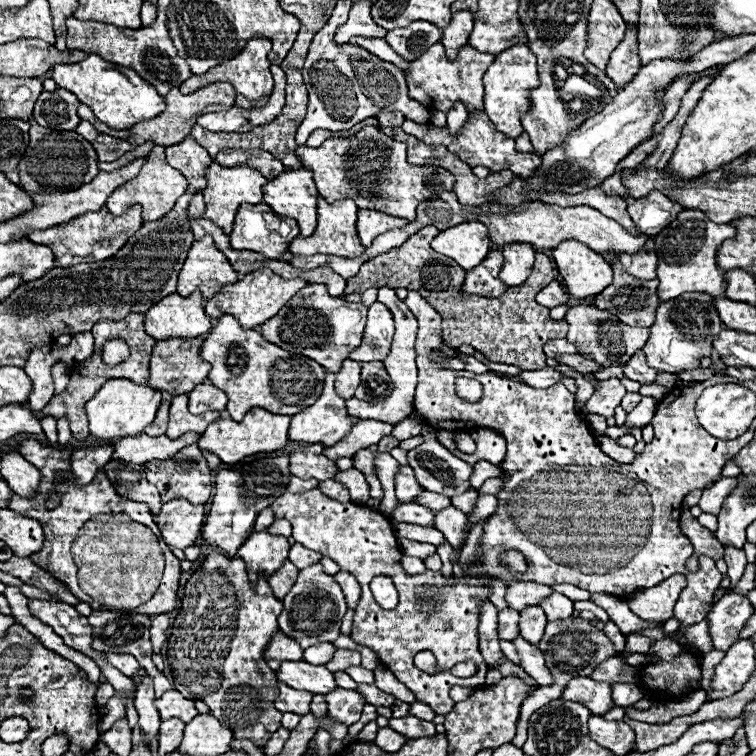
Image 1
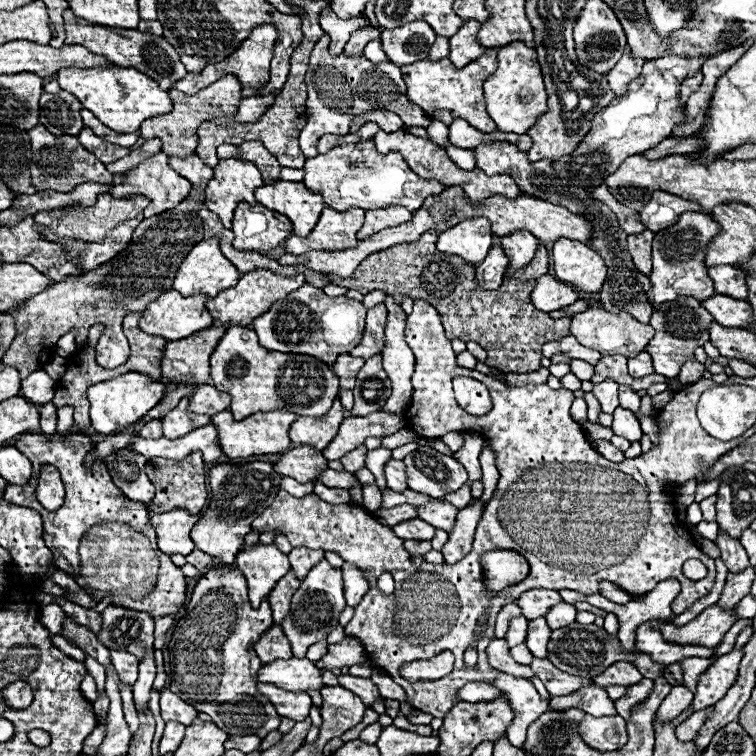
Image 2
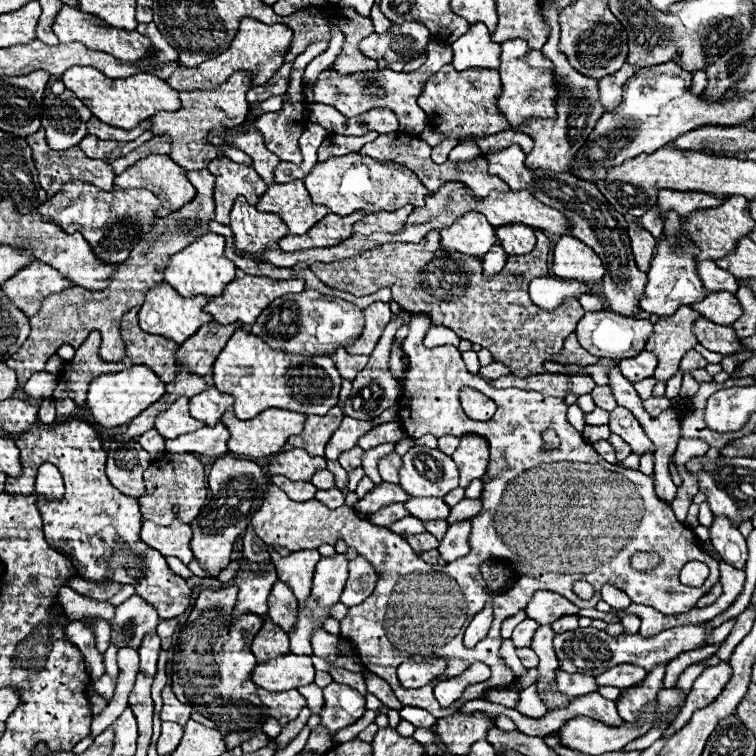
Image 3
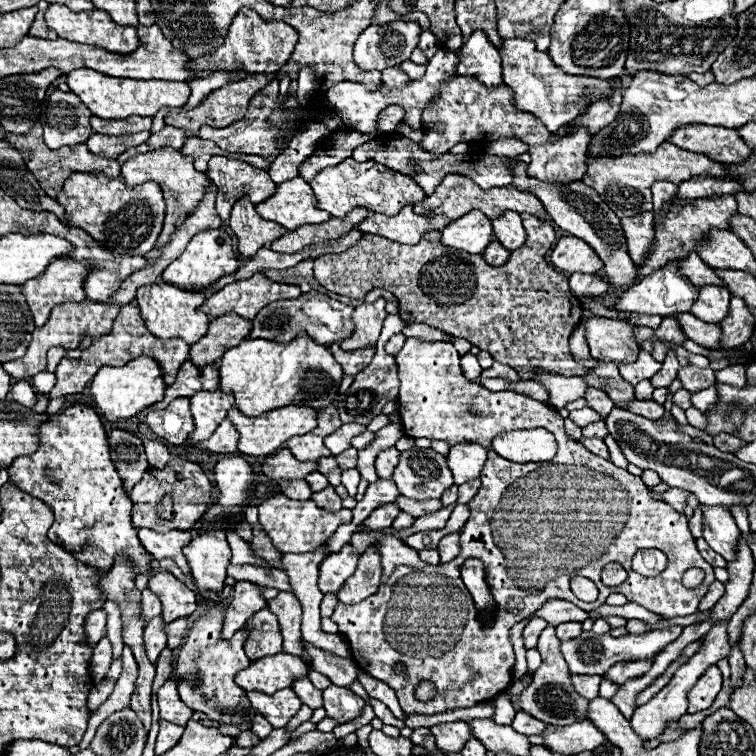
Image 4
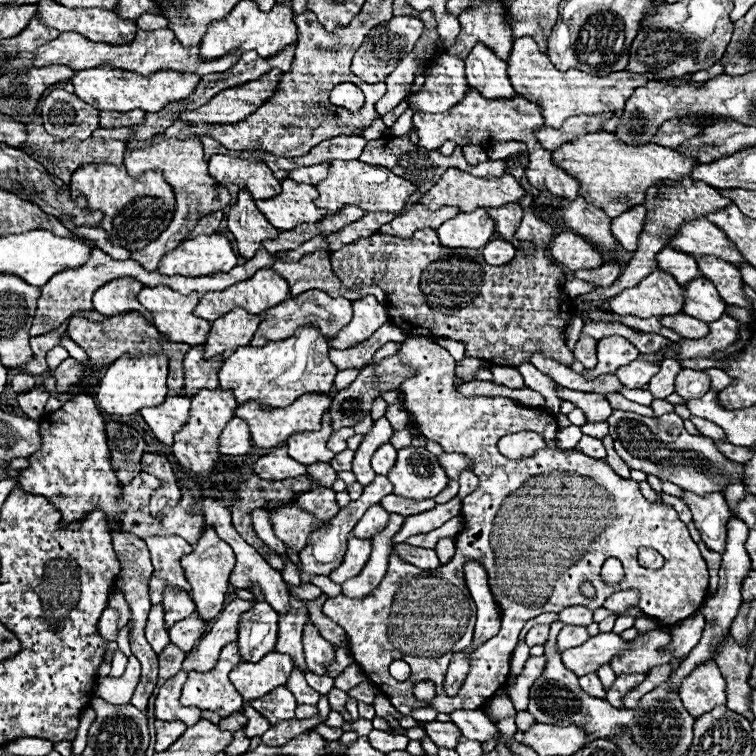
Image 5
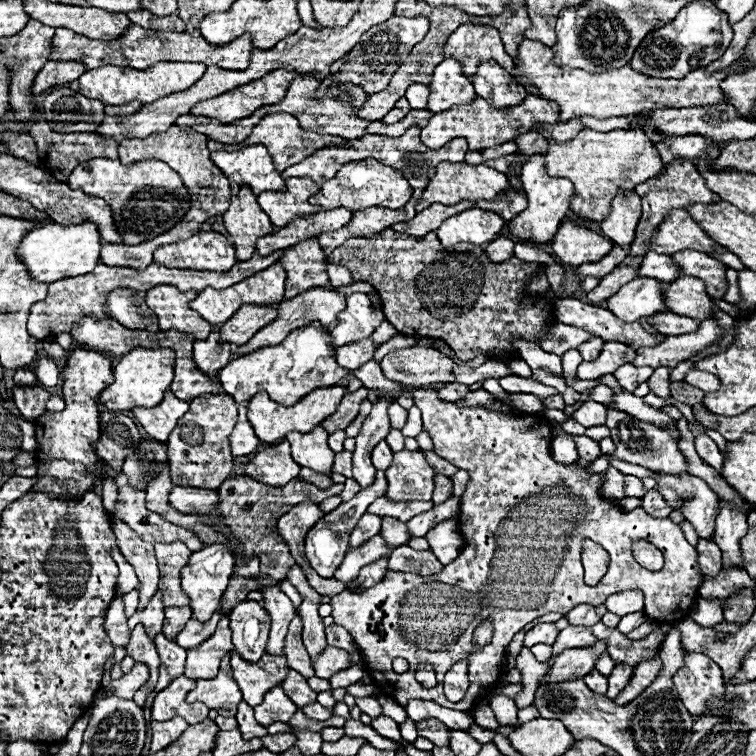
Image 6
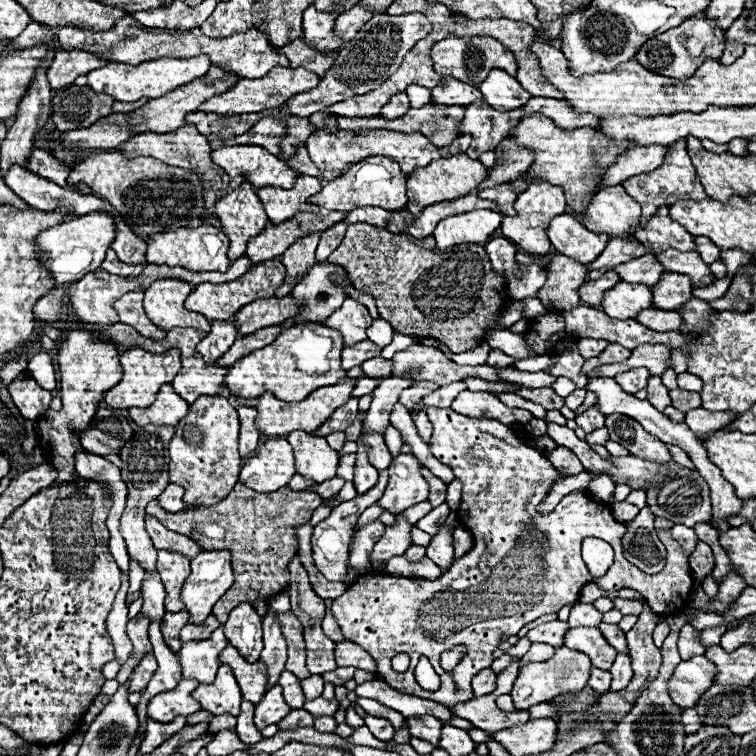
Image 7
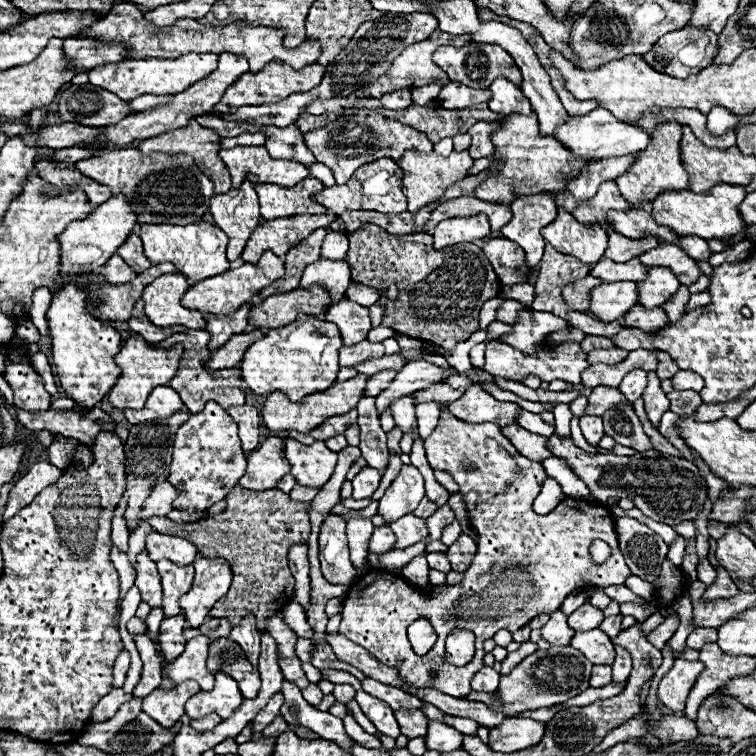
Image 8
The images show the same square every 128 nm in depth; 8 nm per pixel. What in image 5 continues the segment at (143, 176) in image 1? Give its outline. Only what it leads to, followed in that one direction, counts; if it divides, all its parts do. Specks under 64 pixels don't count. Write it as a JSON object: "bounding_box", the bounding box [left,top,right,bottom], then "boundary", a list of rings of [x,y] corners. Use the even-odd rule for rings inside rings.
{"bounding_box":[124,138,230,272],"boundary":[[[170,138],[170,140],[154,142],[142,150],[126,150],[124,166],[132,178],[140,178],[148,170],[160,170],[176,196],[176,212],[170,226],[160,234],[160,238],[156,238],[156,242],[150,242],[144,250],[138,250],[136,254],[130,256],[132,260],[140,262],[146,270],[152,270],[152,272],[158,270],[160,260],[170,252],[170,240],[178,244],[180,240],[186,238],[188,230],[200,220],[200,216],[210,214],[212,210],[222,210],[230,202],[230,192],[224,190],[224,186],[220,186],[208,174],[208,164],[204,162],[204,150],[202,150],[200,138],[190,138],[190,140]]]}

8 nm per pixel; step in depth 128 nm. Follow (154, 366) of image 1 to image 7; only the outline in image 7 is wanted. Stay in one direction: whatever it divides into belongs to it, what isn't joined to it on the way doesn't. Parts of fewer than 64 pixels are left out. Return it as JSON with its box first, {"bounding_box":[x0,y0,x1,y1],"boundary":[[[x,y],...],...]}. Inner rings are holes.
{"bounding_box":[236,296,298,336],"boundary":[[[290,296],[284,298],[262,298],[260,302],[250,302],[248,306],[240,308],[236,314],[236,332],[238,336],[254,334],[260,328],[276,326],[288,320],[298,310],[298,302],[292,302]]]}

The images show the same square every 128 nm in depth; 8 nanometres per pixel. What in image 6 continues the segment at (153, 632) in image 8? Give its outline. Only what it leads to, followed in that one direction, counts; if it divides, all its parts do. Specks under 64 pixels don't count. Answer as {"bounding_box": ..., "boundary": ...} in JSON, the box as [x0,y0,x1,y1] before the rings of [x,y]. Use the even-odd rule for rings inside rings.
{"bounding_box":[143,634,184,721],"boundary":[[[158,634],[154,638],[154,644],[158,648],[158,654],[160,654],[160,674],[155,689],[148,695],[146,699],[143,712],[146,721],[151,721],[151,707],[160,690],[163,690],[170,682],[171,678],[178,678],[184,674],[184,648],[180,648],[174,640],[168,640],[164,634]]]}

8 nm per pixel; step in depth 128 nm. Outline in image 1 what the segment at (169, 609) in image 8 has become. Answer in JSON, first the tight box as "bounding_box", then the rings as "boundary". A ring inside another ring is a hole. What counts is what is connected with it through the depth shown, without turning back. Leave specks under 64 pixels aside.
{"bounding_box":[88,499,204,698],"boundary":[[[185,499],[172,500],[162,505],[156,524],[164,542],[170,548],[188,548],[196,542],[204,520],[204,506],[190,504]],[[98,610],[88,616],[88,622],[92,626],[92,648],[98,652],[114,652],[114,654],[132,654],[140,666],[146,668],[148,676],[152,676],[155,698],[159,698],[172,688],[170,680],[152,664],[152,644],[150,644],[150,618],[132,614],[132,612],[110,612],[110,610]]]}

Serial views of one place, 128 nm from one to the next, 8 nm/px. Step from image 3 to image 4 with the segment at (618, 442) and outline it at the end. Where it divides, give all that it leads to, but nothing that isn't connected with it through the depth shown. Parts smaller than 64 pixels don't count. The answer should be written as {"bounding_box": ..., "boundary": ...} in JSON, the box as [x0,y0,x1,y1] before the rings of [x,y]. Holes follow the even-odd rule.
{"bounding_box":[603,434,628,469],"boundary":[[[608,434],[606,438],[603,439],[608,450],[610,450],[610,460],[616,464],[616,466],[627,469],[628,461],[626,460],[624,454],[622,454],[622,450],[620,450],[620,446],[614,442],[614,438]]]}

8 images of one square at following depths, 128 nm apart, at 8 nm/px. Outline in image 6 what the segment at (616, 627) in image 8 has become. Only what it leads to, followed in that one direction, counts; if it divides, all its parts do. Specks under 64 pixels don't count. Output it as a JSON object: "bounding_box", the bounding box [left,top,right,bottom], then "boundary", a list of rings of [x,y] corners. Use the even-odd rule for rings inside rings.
{"bounding_box":[590,622,666,668],"boundary":[[[602,622],[594,624],[590,630],[596,638],[608,640],[608,654],[614,662],[628,664],[632,668],[638,666],[640,662],[646,662],[646,660],[652,660],[654,656],[658,656],[658,648],[666,636],[660,630],[660,626],[654,626],[654,630],[642,640],[628,640],[616,628],[606,628]]]}

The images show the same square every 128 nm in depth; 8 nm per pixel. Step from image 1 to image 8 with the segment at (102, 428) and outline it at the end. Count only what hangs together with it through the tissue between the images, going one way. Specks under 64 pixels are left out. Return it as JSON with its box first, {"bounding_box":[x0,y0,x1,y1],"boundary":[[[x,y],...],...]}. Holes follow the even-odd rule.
{"bounding_box":[108,334,184,410],"boundary":[[[132,334],[124,342],[120,352],[116,354],[116,364],[122,368],[122,376],[118,378],[118,382],[114,384],[114,388],[108,394],[108,400],[112,402],[112,406],[116,406],[120,410],[124,410],[124,408],[142,410],[148,394],[156,386],[164,386],[170,382],[172,376],[176,376],[182,352],[184,352],[184,348],[180,344],[166,348],[166,350],[154,350],[148,342],[144,342],[144,338],[140,338],[138,334]]]}

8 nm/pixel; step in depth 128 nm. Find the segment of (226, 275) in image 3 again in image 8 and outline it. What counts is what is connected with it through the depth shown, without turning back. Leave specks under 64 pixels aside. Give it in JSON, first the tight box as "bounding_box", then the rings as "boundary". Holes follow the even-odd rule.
{"bounding_box":[140,222,230,280],"boundary":[[[194,222],[188,226],[140,226],[140,238],[144,244],[144,254],[152,264],[172,262],[176,270],[180,270],[192,280],[204,280],[208,276],[216,276],[224,270],[230,270],[230,262],[226,258],[228,236],[208,222]]]}

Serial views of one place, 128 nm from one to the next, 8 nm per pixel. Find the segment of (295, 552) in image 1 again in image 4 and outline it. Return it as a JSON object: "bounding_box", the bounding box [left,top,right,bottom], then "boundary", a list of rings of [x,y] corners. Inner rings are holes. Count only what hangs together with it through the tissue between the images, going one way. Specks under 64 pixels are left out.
{"bounding_box":[282,550,350,658],"boundary":[[[324,550],[304,552],[304,554],[282,554],[282,568],[290,580],[290,586],[296,594],[296,598],[302,604],[302,638],[320,650],[332,652],[334,656],[350,658],[350,648],[348,650],[348,644],[339,633],[326,634],[320,630],[320,602],[322,602],[324,594],[320,594],[320,590],[316,586],[316,578],[318,578],[318,568],[320,568],[320,562],[324,560],[324,556],[326,556]]]}

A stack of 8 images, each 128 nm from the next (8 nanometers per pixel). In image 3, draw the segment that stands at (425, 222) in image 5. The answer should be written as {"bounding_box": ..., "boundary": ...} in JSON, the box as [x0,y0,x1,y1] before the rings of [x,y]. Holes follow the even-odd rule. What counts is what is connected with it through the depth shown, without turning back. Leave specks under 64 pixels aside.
{"bounding_box":[354,206,412,234],"boundary":[[[402,206],[396,212],[372,212],[364,216],[360,222],[354,226],[354,234],[374,234],[374,232],[400,232],[406,224],[408,214],[412,212],[412,206]]]}

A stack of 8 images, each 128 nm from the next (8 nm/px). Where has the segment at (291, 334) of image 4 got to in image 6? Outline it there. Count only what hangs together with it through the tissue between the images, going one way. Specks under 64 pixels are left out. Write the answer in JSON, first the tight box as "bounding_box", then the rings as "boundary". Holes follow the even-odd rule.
{"bounding_box":[236,286,346,354],"boundary":[[[324,286],[310,288],[310,290],[306,290],[306,292],[290,298],[290,300],[280,302],[278,304],[278,316],[276,316],[276,320],[272,320],[262,330],[258,330],[248,340],[248,344],[238,346],[236,354],[248,354],[248,350],[258,350],[258,348],[264,348],[264,346],[280,344],[290,330],[296,330],[298,326],[306,326],[306,324],[312,324],[312,322],[320,322],[324,328],[334,328],[336,322],[338,322],[338,314],[344,310],[344,306],[346,306],[346,296],[344,294],[336,294],[334,290],[324,288]]]}

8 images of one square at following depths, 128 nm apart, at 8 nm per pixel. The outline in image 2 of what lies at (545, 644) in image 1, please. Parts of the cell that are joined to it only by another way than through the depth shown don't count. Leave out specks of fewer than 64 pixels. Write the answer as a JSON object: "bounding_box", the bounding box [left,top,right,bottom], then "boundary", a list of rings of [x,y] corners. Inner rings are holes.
{"bounding_box":[493,622,664,746],"boundary":[[[572,622],[570,626],[552,630],[550,642],[548,642],[548,660],[562,672],[570,672],[580,678],[594,678],[596,674],[604,672],[606,666],[612,666],[614,662],[632,662],[638,666],[638,670],[644,674],[644,678],[658,678],[662,676],[664,666],[658,662],[652,662],[644,652],[638,650],[638,654],[628,654],[620,644],[618,638],[604,632],[604,628],[598,628],[596,624],[580,624]],[[499,672],[493,685],[504,692],[508,698],[512,698],[512,710],[516,710],[516,722],[508,728],[508,740],[514,746],[522,746],[526,738],[528,726],[548,710],[548,702],[540,698],[537,690],[530,680],[516,678],[512,675]]]}

